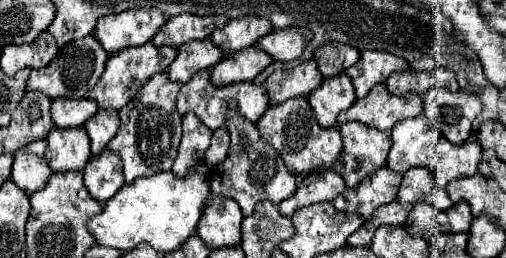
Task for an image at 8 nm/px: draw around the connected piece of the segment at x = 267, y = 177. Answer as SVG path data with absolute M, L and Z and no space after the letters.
M233 116L227 120L227 130L231 134L231 148L229 148L229 158L221 162L219 166L213 168L211 172L211 192L233 198L243 216L253 214L257 202L271 202L279 204L281 200L287 200L289 196L295 194L295 176L287 170L283 158L269 146L269 142L263 142L255 124L247 122L245 118Z

